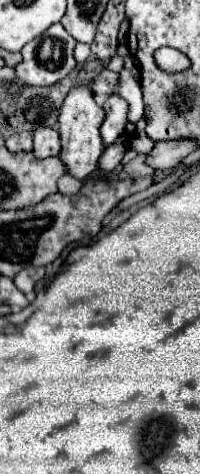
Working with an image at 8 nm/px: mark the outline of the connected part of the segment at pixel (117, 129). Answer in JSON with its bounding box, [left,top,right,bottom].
[101,94,135,144]

